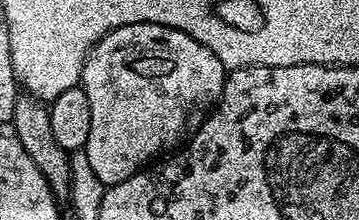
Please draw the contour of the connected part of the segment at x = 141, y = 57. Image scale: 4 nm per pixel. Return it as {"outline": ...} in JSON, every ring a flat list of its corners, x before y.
{"outline":[[125,24,106,34,87,54,81,79,85,96,89,96,91,117,85,153,97,180,101,180,104,188,121,184,121,180,129,180,129,176,144,169,164,152,178,147,199,129,219,101,227,76,228,71,221,60,217,60,205,44,177,28,165,28,161,24]]}

